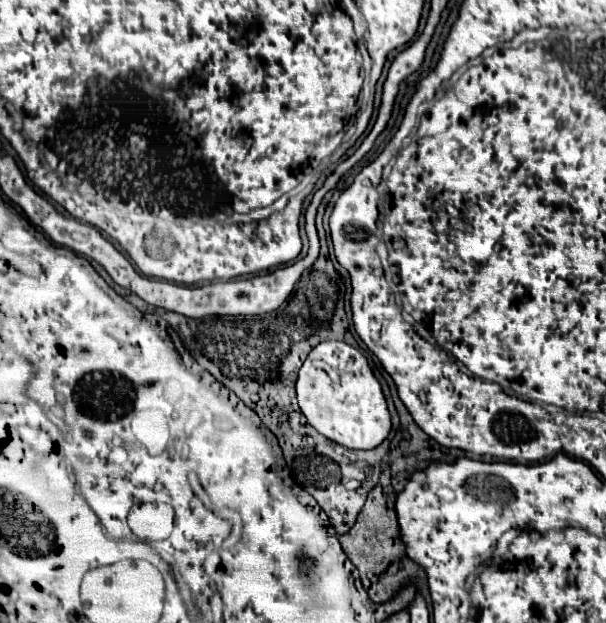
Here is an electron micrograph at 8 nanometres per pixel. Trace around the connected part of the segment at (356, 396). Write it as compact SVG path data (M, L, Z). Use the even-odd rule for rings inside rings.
M322 342L304 360L296 380L298 404L308 422L326 438L350 450L372 450L390 432L390 412L368 360L346 342Z

